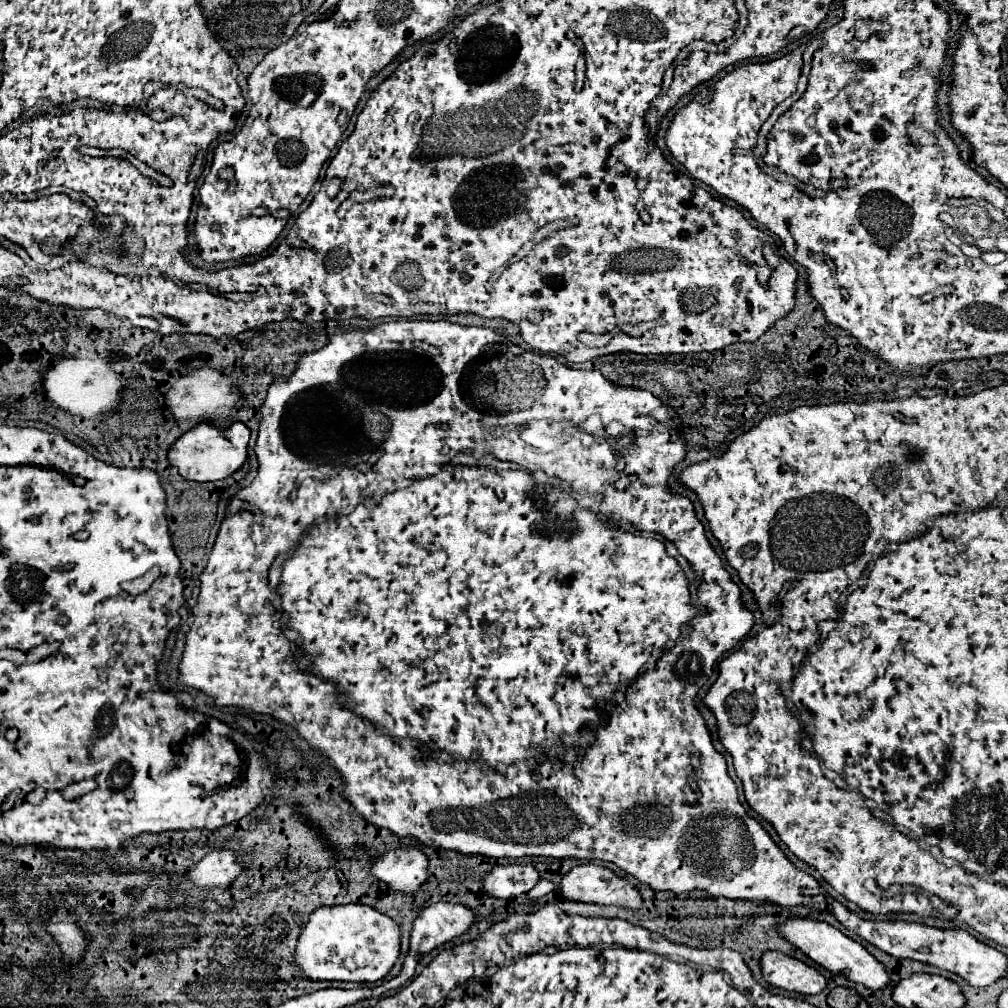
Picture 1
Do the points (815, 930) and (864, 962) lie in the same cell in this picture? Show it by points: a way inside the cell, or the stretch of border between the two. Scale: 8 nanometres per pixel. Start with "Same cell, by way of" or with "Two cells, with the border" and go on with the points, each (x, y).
Same cell, by way of (838, 942)

